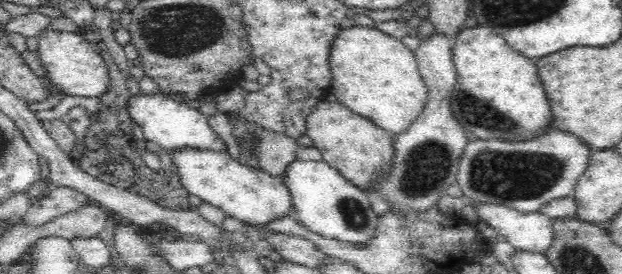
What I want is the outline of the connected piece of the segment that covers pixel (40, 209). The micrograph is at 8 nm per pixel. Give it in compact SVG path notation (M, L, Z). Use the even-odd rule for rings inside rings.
M51 186L46 195L31 205L23 222L30 227L40 227L54 218L87 205L87 199L80 191L65 186Z

